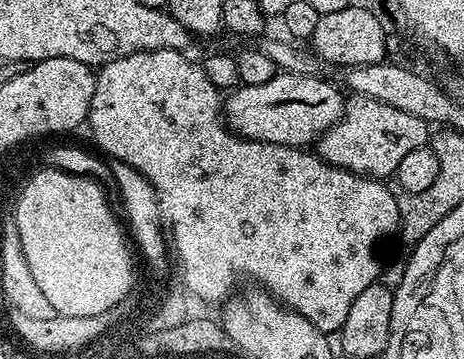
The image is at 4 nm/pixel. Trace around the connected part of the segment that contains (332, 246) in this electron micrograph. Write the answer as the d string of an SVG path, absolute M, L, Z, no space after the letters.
M151 49L138 51L134 55L126 55L122 59L114 59L110 63L99 66L96 73L94 99L90 105L87 128L92 128L92 137L100 144L99 152L114 160L121 160L136 168L152 185L159 201L160 212L170 231L170 241L176 244L176 253L180 256L178 271L185 276L185 283L196 285L198 291L226 291L237 277L238 272L249 274L252 282L275 289L280 300L291 302L292 312L300 313L307 321L314 323L325 335L335 334L343 329L346 315L350 315L350 307L354 307L354 299L366 291L366 287L377 284L380 273L380 257L376 248L380 241L387 237L395 238L400 231L400 212L396 202L396 193L388 190L383 180L374 177L359 177L356 173L326 163L315 152L295 145L275 145L265 141L251 141L248 137L232 132L222 120L222 93L215 83L208 78L203 64L188 58L187 52L179 53L173 49Z

